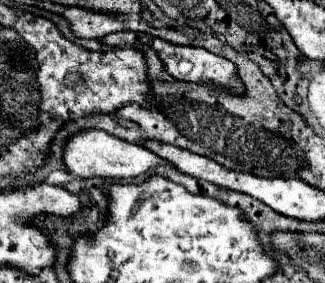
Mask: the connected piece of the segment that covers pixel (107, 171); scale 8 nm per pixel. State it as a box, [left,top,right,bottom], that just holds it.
[63,130,173,178]

